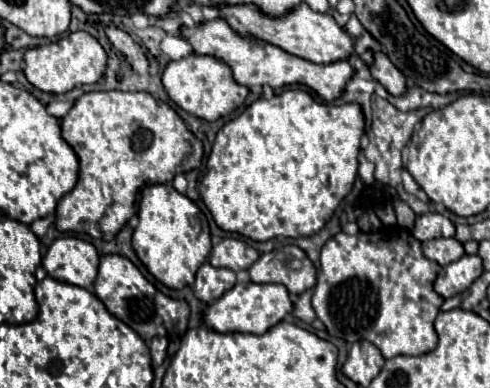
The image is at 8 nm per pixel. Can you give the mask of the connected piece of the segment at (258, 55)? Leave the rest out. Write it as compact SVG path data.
M213 19L203 25L197 25L197 27L185 27L183 37L193 45L195 53L211 55L211 57L225 61L231 67L235 81L245 87L269 83L269 87L277 89L283 85L301 83L301 85L307 85L309 89L313 89L315 93L319 93L325 101L335 101L337 97L341 97L347 81L355 73L355 69L351 67L351 63L347 59L327 63L327 65L317 65L317 63L301 59L297 55L291 55L271 43L263 43L257 39L243 39L243 37L235 35L235 31L231 31L231 27L223 19Z

